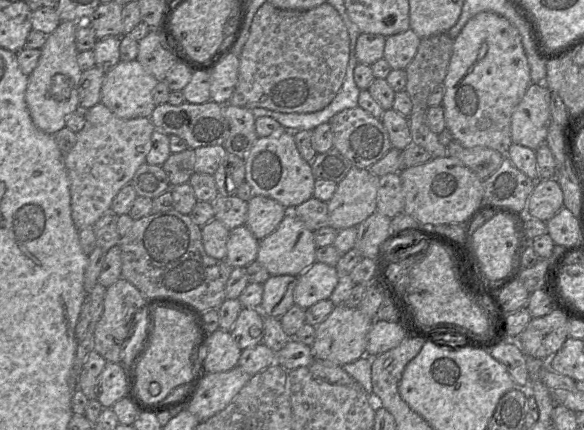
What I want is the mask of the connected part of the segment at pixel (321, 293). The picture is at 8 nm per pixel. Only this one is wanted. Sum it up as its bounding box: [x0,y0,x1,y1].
[293,261,339,309]

